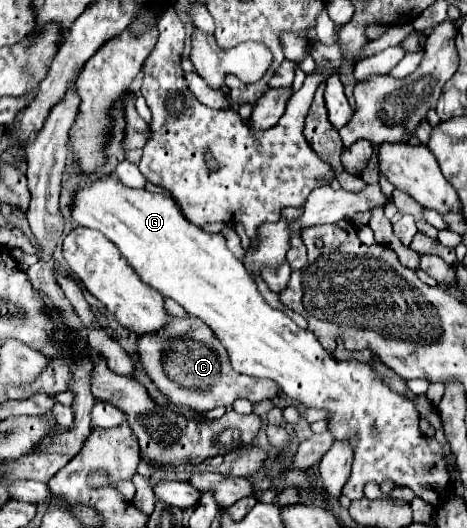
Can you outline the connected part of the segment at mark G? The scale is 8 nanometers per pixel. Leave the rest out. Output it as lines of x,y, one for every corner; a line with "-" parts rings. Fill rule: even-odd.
85,177
85,187
79,187
73,203
73,219
77,225
91,227
101,231
107,239
111,239
123,257
127,257
129,265
139,273
143,281
151,287
159,289
163,297
171,297
177,301
187,313
199,317
203,323
211,327
215,337
223,343
229,353
231,365
237,373
249,377
265,377
279,385
279,389
293,401
323,409
327,413
327,429
331,431
335,441
349,441
353,447
353,469
347,485
343,487
343,495
349,499
359,499
363,495
363,487
367,481
381,483
385,479
393,481
399,487
409,487
415,497
437,507
439,499
447,499
451,495
451,475
449,475
449,459
443,447
435,437
425,437
419,429
419,413
413,401
389,389
381,377
373,369
373,361
337,361
333,359
315,339
309,329
301,329
291,317
283,311
273,309
265,303
263,295
257,289
255,279
247,273
243,261
239,261
227,247
223,235
209,235
177,209
175,201
167,195
151,193
145,189
125,187
115,177

